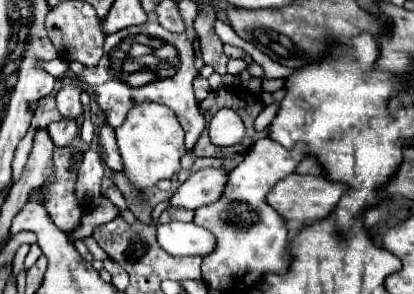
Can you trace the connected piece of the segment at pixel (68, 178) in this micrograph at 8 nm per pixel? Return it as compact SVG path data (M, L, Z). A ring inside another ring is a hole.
M72 147L54 149L54 175L40 187L42 203L48 209L54 225L58 225L62 231L76 229L78 219L72 219L72 215L82 213L82 207L74 197L76 177L68 173L72 153Z

